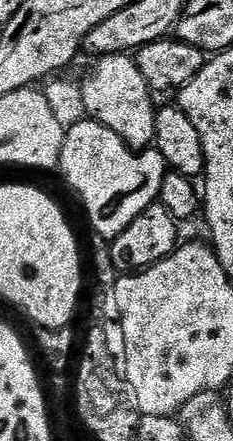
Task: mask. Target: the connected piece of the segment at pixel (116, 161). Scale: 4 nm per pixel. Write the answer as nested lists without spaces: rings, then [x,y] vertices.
[[[82,120],[67,128],[62,138],[60,173],[78,192],[91,227],[105,239],[119,237],[140,211],[158,201],[160,183],[167,172],[167,163],[157,149],[135,151],[99,121]]]

